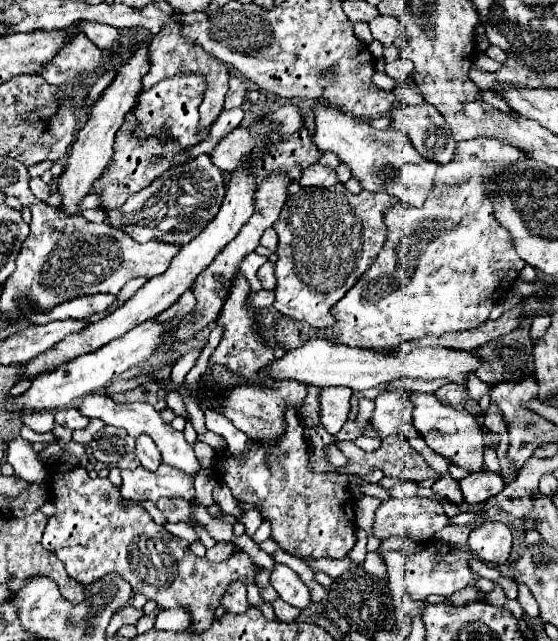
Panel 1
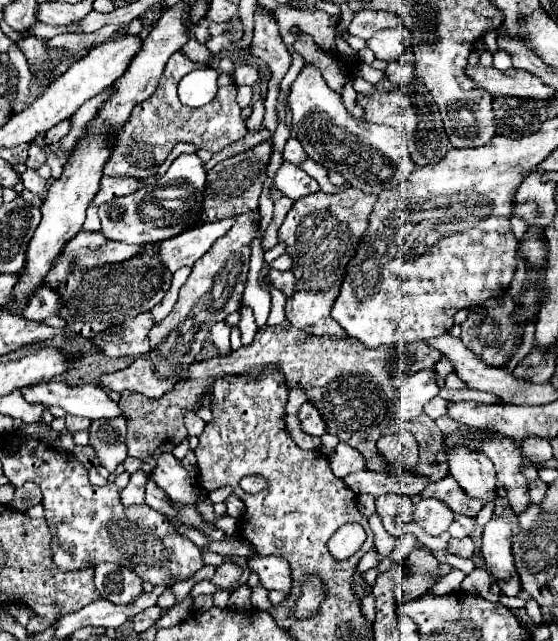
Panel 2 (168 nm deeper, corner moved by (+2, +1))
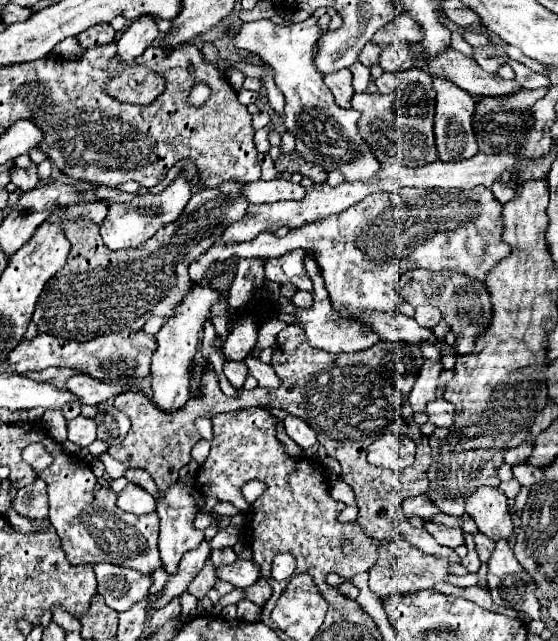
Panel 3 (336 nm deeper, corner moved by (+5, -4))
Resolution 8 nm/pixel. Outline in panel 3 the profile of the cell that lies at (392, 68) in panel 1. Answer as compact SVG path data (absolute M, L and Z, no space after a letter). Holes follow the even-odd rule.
M383 74L381 78L377 78L375 80L375 84L377 84L377 90L381 92L381 94L391 94L395 88L397 88L397 76L395 74Z

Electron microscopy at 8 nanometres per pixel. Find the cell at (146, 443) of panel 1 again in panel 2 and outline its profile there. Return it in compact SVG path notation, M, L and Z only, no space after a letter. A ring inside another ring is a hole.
M162 453L156 457L156 467L150 471L150 477L174 503L196 503L198 485L190 479L172 453Z

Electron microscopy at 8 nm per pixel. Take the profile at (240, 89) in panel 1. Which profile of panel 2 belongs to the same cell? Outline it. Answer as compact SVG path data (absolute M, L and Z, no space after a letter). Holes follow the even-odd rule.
M238 65L234 69L234 79L236 79L236 85L252 85L258 79L258 71L252 65Z

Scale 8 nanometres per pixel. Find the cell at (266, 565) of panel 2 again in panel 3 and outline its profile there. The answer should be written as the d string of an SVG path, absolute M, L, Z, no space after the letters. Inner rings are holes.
M237 560L233 564L223 564L215 568L215 574L217 574L217 580L231 582L237 588L247 588L255 584L255 578L261 576L259 568L255 568L255 562L251 560Z

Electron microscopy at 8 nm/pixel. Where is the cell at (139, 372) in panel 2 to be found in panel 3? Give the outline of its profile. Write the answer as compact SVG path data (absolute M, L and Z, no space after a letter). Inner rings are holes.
M73 374L67 382L65 382L65 388L79 396L79 400L83 404L89 404L89 406L95 406L103 400L111 400L117 392L123 392L123 390L135 390L135 388L127 388L127 386L119 386L119 384L111 384L111 382L97 382L93 380L91 376L85 376L85 374Z

